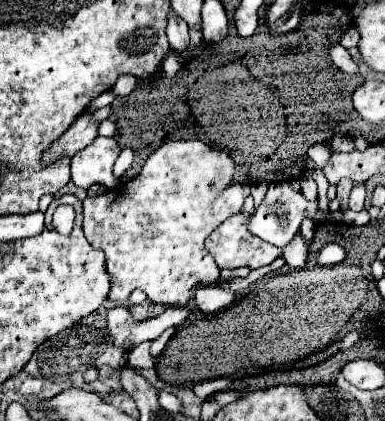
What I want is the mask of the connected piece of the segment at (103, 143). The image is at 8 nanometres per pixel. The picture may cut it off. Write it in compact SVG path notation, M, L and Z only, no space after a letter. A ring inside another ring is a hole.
M98 136L92 144L72 156L72 182L78 188L88 190L94 184L116 188L120 184L112 174L112 166L120 154L120 146L114 138Z

